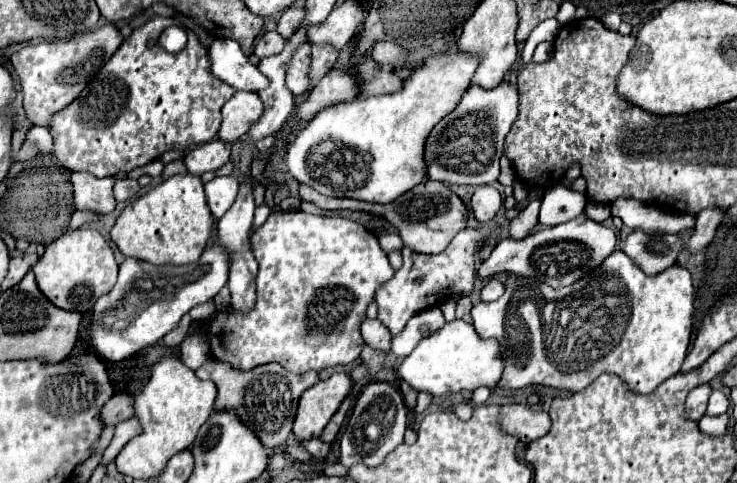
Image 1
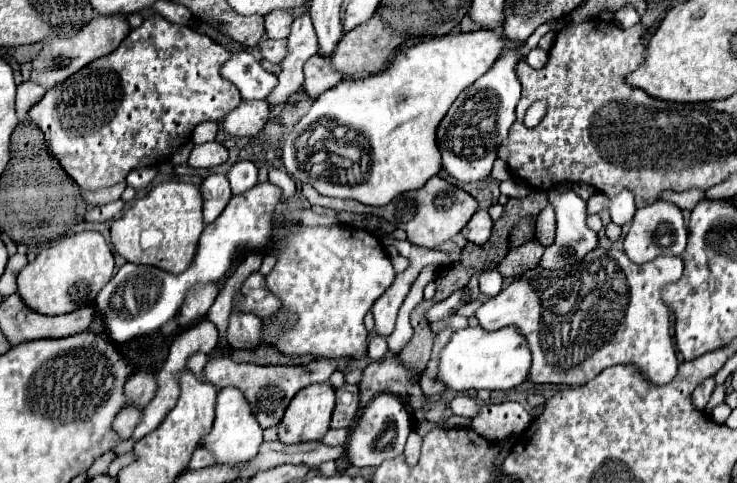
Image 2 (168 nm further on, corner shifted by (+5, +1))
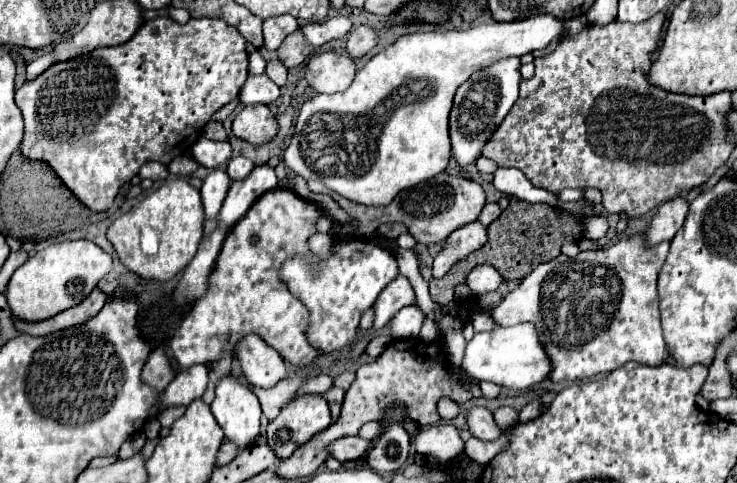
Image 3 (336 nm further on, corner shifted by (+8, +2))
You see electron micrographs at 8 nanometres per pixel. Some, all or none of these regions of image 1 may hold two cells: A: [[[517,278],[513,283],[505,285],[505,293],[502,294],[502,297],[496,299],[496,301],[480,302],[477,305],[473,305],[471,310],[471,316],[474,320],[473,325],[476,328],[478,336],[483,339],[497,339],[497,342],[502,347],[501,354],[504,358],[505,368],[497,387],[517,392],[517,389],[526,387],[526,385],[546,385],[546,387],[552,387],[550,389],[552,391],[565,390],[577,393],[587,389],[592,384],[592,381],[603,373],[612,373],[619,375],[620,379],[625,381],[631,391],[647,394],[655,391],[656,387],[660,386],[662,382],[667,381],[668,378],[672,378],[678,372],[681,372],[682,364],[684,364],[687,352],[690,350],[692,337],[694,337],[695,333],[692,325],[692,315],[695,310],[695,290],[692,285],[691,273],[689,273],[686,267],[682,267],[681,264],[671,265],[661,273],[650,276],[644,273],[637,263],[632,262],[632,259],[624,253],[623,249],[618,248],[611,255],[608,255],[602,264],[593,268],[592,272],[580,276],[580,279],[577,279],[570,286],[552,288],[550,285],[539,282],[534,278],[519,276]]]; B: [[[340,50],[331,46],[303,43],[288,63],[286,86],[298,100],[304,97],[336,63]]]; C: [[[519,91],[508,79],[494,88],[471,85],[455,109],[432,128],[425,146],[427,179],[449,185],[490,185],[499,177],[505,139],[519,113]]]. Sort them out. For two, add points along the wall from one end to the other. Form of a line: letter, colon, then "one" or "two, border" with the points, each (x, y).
A: one
B: two, border (311, 45), (309, 68), (311, 87)
C: one

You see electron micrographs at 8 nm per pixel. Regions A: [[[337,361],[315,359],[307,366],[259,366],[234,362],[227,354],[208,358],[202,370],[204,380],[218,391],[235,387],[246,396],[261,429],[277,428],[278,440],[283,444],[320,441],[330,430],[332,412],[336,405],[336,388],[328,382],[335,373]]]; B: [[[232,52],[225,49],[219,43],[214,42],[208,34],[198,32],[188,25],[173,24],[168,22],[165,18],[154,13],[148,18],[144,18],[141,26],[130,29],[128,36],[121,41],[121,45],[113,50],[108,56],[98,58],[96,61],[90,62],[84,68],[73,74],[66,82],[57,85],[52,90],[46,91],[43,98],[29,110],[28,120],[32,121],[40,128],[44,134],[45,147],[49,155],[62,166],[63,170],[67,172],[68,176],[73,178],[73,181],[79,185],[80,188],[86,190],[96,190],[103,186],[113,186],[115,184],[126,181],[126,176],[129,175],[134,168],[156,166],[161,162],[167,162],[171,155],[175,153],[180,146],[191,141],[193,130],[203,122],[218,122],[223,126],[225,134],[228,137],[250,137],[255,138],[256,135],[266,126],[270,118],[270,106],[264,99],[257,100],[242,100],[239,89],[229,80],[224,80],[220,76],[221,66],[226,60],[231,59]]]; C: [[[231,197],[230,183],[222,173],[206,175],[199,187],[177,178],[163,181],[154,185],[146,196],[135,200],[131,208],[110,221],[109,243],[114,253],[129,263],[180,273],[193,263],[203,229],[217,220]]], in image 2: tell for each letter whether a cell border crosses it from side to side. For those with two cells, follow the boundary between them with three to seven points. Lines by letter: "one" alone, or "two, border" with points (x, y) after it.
A: two, border (327, 381), (310, 383), (303, 387), (290, 400), (276, 427)
B: two, border (242, 100), (223, 117), (221, 123)
C: two, border (199, 187), (201, 212), (206, 224)

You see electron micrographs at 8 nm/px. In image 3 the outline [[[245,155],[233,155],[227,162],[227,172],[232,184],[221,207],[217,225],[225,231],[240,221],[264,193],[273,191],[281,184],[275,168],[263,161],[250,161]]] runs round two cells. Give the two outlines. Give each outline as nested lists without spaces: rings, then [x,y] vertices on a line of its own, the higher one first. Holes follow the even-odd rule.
[[[241,153],[239,155],[233,155],[231,159],[228,160],[227,172],[232,182],[237,180],[243,180],[248,177],[249,173],[252,172],[256,161],[250,161],[244,157],[246,154]]]
[[[263,161],[256,162],[248,177],[232,182],[221,207],[217,227],[228,231],[246,215],[255,201],[260,200],[264,193],[273,191],[280,184],[275,168]]]

